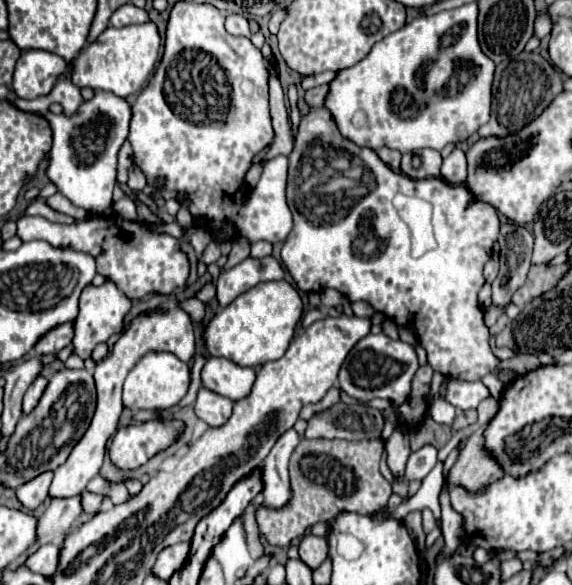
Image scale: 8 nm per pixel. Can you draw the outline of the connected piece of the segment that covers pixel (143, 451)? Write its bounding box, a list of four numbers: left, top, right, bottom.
[110,421,184,471]

